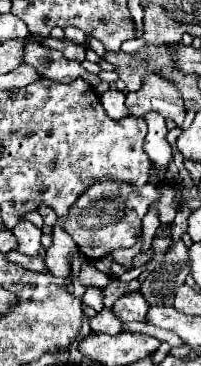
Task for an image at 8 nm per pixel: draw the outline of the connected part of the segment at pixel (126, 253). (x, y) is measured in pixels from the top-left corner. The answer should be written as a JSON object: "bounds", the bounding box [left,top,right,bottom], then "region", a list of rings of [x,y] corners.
{"bounds":[111,233,143,270],"region":[[[143,233],[137,237],[137,243],[133,247],[114,250],[111,253],[113,261],[131,270],[133,268],[134,257],[141,251],[141,243],[143,243]]]}

